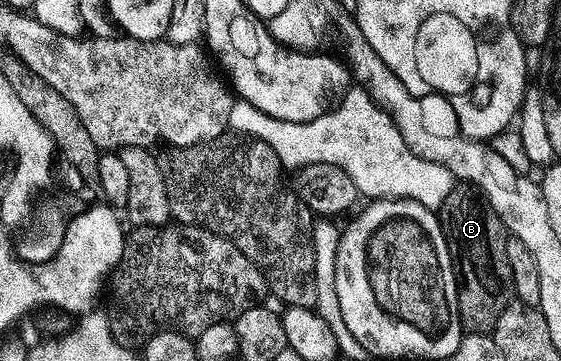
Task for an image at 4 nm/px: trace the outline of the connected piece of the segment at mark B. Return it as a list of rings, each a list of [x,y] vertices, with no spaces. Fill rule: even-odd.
[[[467,182],[453,183],[438,215],[450,250],[452,269],[456,272],[460,327],[468,334],[491,333],[502,310],[514,299],[510,262],[506,258],[509,233],[483,192]]]

